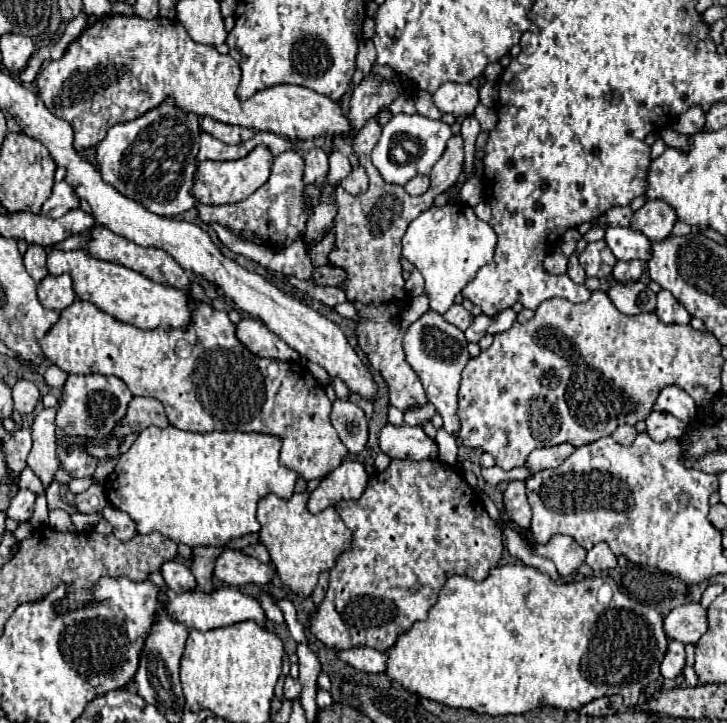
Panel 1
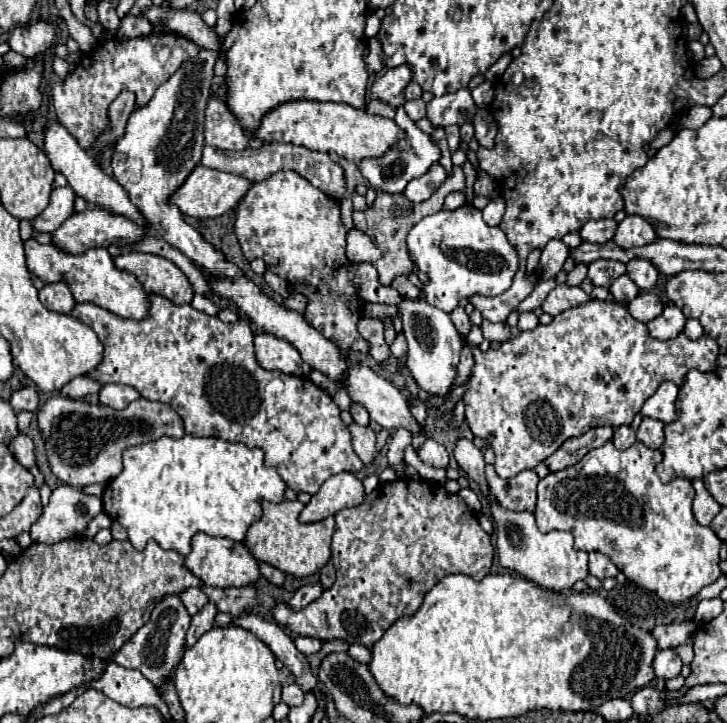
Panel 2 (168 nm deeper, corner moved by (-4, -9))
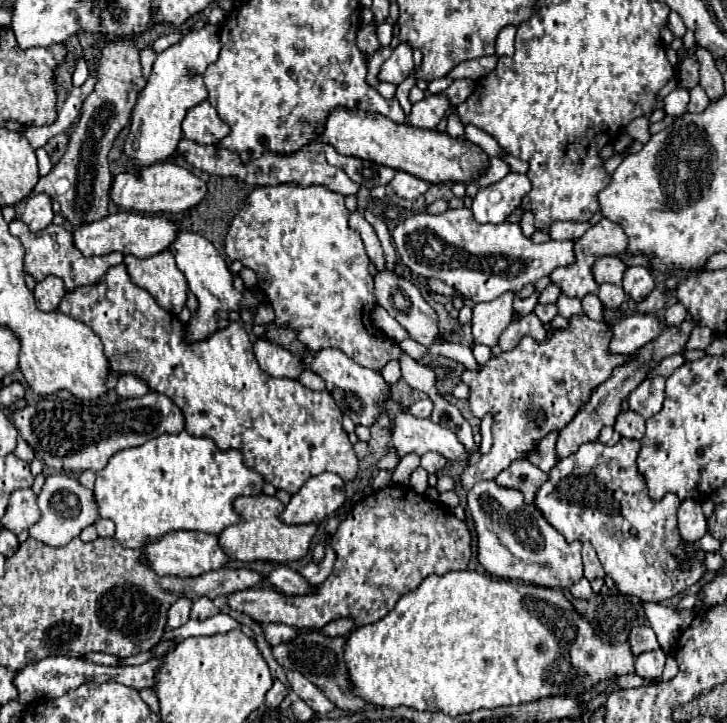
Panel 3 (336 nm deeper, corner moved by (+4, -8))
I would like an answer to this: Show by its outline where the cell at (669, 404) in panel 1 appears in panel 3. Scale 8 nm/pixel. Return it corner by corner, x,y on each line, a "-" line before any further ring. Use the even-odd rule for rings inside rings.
650,377
644,379
630,395
628,405
632,411
642,415
644,419
656,415
662,409
664,401
664,377

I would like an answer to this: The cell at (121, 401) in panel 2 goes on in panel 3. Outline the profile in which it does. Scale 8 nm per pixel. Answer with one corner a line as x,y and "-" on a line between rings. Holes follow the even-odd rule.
122,375
116,385
116,393
124,399
128,397
144,397
150,391
146,381
142,381
138,375

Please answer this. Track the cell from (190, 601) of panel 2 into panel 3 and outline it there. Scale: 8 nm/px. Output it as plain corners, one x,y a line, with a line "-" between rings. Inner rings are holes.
200,597
198,601
194,601
194,607
190,611
190,617
192,619
198,619
198,621
204,621
204,619
214,617
218,613
220,613
220,609
208,597

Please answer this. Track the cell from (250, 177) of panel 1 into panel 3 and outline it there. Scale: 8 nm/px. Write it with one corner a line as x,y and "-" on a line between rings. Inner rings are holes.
154,163
136,171
118,173
110,185
110,201
114,201
118,207
140,213
182,213
198,205
204,195
206,183
174,163

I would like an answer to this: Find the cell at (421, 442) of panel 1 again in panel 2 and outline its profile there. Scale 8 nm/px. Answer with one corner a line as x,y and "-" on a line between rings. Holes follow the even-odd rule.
428,438
422,448
418,450
418,458
430,466
436,466
436,468
446,468
448,466
448,452
442,444
434,442
432,438

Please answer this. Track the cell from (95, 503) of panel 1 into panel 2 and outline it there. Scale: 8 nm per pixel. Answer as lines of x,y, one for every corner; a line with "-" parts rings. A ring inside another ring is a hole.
62,484
52,492
50,504
44,508
42,518
30,528
30,536
34,542
44,542
44,544
54,544
66,538
82,538
86,524
100,512
102,512
102,498
88,496
78,488

